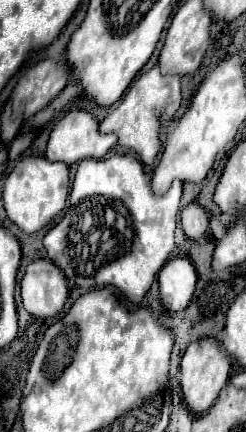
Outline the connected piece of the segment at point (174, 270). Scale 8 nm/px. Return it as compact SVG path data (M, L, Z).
M177 256L163 264L157 280L159 280L163 306L169 312L177 312L189 304L195 292L197 272L195 272L193 262L187 256Z

